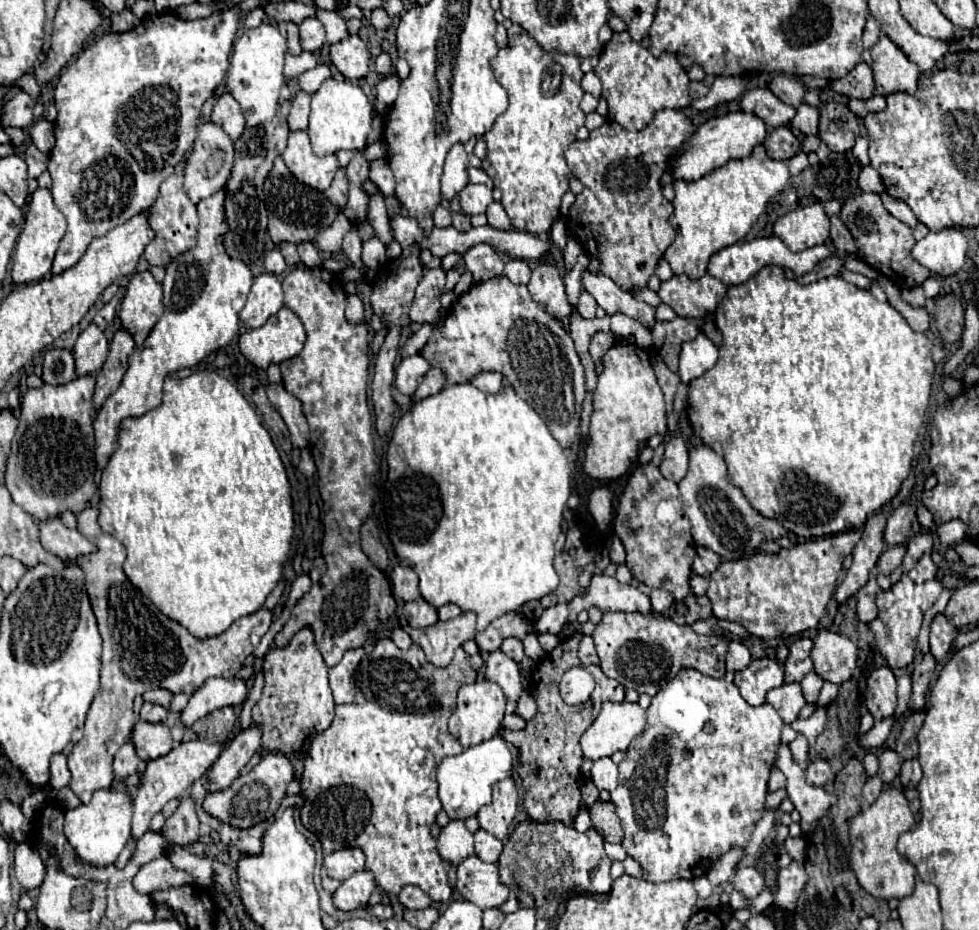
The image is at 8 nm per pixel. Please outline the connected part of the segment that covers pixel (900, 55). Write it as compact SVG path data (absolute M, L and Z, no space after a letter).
M881 35L871 49L875 93L891 95L897 91L915 93L919 81L919 67L887 37Z

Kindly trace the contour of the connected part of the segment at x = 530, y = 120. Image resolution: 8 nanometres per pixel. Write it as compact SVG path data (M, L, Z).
M511 25L511 27L507 29L507 39L509 39L507 45L499 49L497 57L493 57L493 61L491 61L491 69L493 69L495 77L497 77L497 81L501 83L501 87L509 93L509 107L507 107L507 111L505 111L501 117L497 117L495 125L491 127L491 131L483 135L483 139L485 139L485 143L487 143L487 157L483 159L483 171L487 171L489 175L493 173L493 177L495 177L495 185L497 185L497 187L501 189L501 193L503 193L503 197L501 197L501 205L503 205L505 213L509 215L513 229L541 235L541 233L549 233L549 231L551 231L553 221L559 217L561 197L569 191L569 183L571 183L571 179L575 179L575 175L571 173L569 165L565 163L565 155L563 155L563 153L565 153L565 149L575 141L575 133L577 133L577 129L585 123L585 113L583 113L581 107L579 107L579 103L581 103L581 99L583 99L583 89L579 87L579 85L581 85L583 71L579 69L579 63L581 63L581 61L579 61L577 55L573 55L573 53L559 53L559 51L545 51L545 49L543 49L543 47L541 47L541 45L539 45L531 35L529 35L529 33L525 33L525 29L521 29L521 25Z

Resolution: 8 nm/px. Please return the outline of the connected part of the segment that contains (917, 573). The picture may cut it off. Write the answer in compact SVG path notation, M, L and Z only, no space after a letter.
M923 555L917 565L909 571L909 577L915 581L915 583L925 583L929 579L935 579L935 573L937 573L937 567L935 563L931 561L931 555Z

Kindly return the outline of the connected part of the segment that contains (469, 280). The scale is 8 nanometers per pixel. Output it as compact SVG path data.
M465 271L461 275L460 280L456 284L453 291L458 297L460 297L461 295L467 293L469 289L473 286L473 284L474 281L472 275L470 273L467 273L467 271Z

